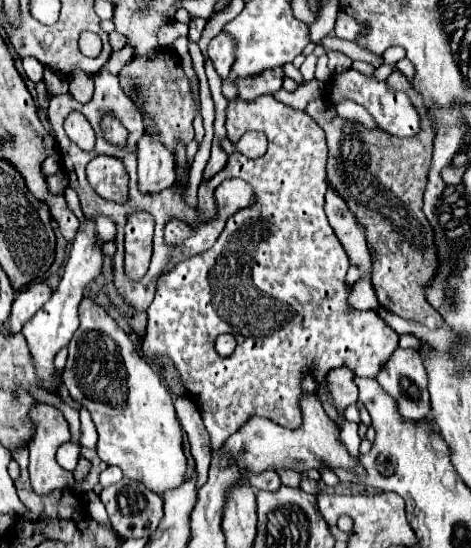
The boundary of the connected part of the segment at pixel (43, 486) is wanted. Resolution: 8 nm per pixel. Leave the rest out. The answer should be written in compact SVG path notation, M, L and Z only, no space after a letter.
M38 403L36 405L36 411L32 411L32 417L36 419L36 435L32 435L32 443L28 443L28 451L30 451L30 465L28 465L28 473L30 473L30 483L32 483L32 491L36 495L48 495L52 493L54 489L60 489L60 487L72 487L74 483L74 477L72 473L64 471L58 467L56 459L54 459L54 453L56 453L56 447L60 447L62 443L66 443L70 439L70 433L68 433L68 423L64 419L64 415L54 409L52 405L44 405L44 403Z

